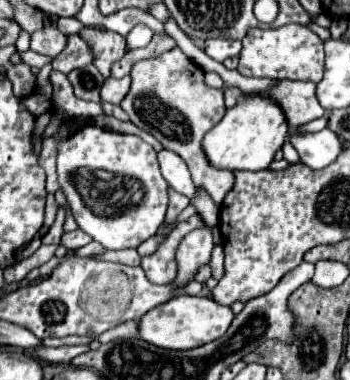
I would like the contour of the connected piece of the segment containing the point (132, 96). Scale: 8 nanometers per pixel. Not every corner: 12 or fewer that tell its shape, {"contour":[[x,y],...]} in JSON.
{"contour":[[177,46],[135,62],[121,108],[221,204],[233,174],[203,136],[223,90]]}

